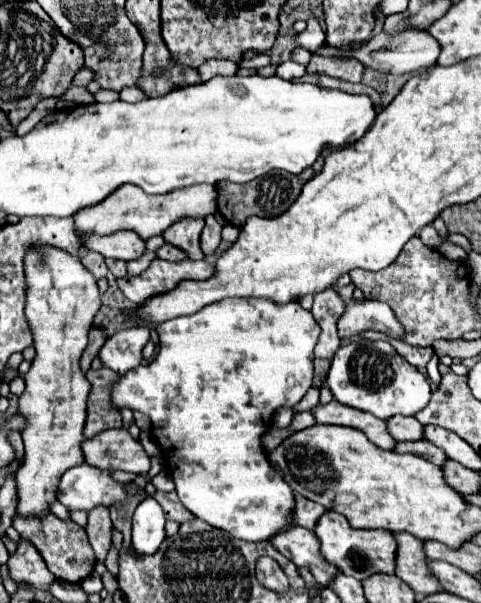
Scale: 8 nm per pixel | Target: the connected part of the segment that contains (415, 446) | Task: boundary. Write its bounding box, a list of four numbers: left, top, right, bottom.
[393,439,447,465]

